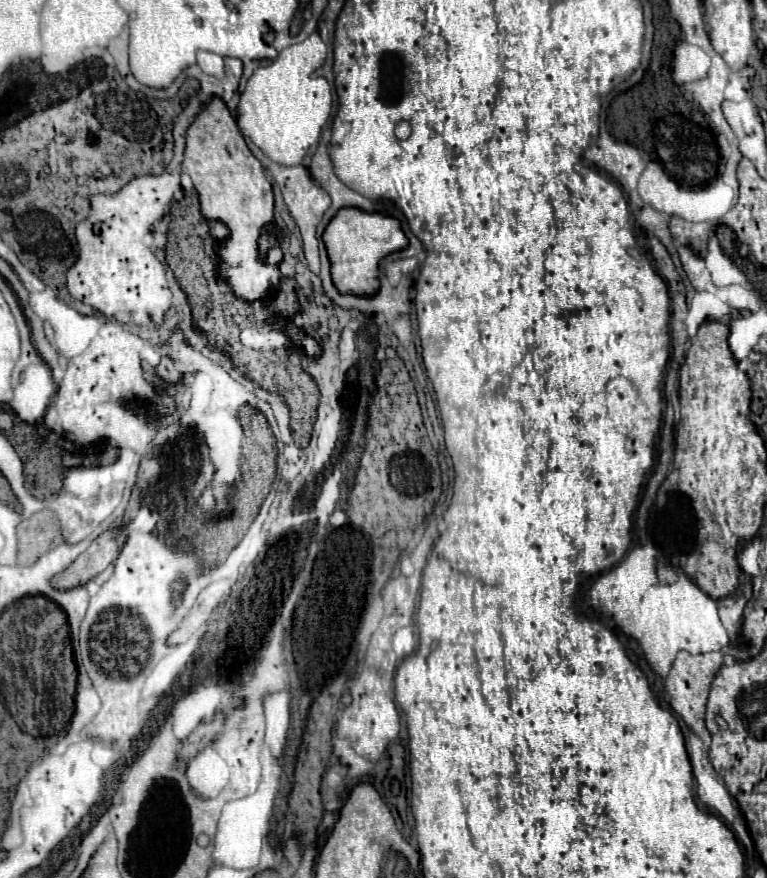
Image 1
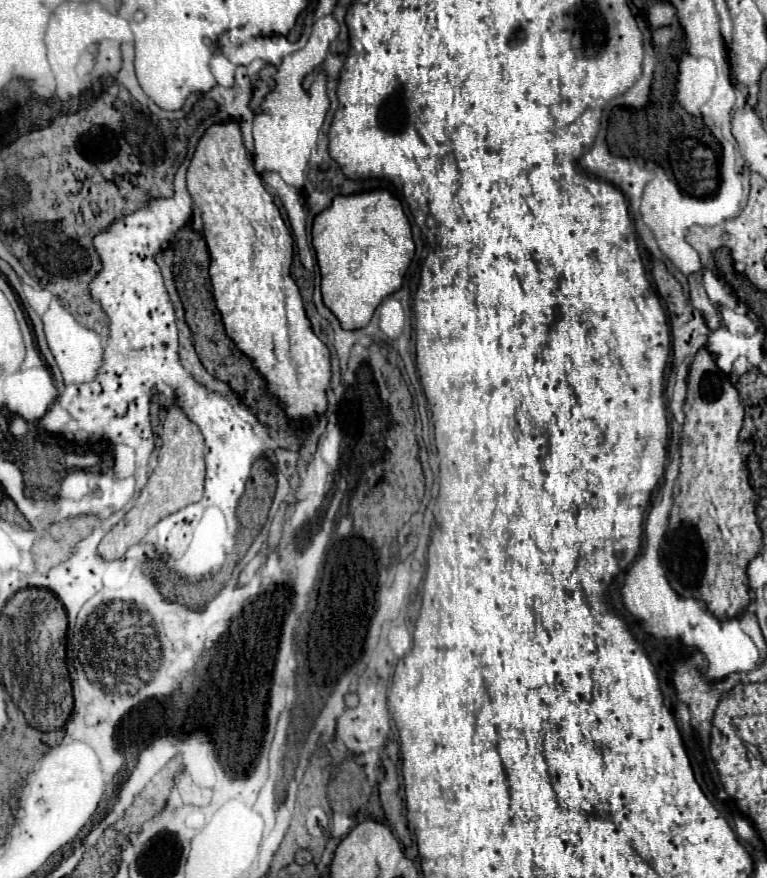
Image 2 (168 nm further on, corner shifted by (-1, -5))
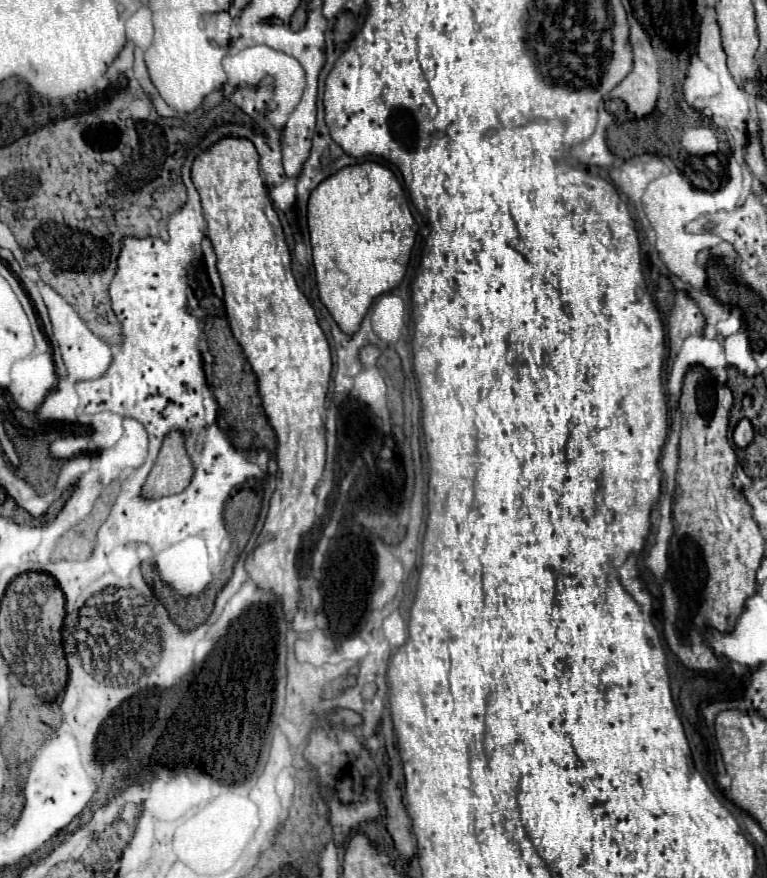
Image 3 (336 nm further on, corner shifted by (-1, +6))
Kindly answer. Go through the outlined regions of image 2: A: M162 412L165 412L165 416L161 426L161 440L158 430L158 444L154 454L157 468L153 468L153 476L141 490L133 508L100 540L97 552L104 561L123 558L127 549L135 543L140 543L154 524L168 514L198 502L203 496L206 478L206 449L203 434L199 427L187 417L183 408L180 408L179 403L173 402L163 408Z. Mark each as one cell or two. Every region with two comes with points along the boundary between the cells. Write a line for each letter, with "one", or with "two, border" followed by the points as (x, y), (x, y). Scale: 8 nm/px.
A: one

